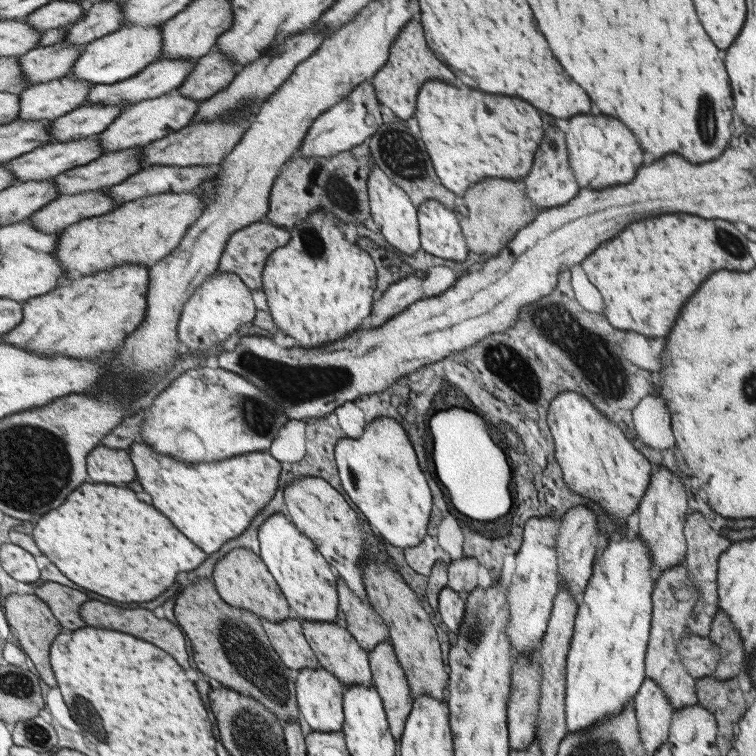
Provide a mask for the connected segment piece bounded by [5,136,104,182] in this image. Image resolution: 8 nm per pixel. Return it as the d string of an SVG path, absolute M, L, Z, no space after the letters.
M94 136L71 142L52 141L5 165L18 181L49 180L78 166L85 166L103 154L104 147Z

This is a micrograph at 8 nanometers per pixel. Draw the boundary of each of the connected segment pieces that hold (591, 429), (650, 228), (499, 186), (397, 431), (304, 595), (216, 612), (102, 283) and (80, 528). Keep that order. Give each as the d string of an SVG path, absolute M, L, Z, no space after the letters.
M565 391L552 398L547 414L549 430L553 430L553 442L557 442L557 462L561 462L561 470L565 470L565 484L575 494L588 498L591 506L603 509L608 517L617 523L618 530L625 529L625 518L635 512L639 498L647 492L649 480L649 462L637 452L632 442L626 437L622 428L611 422L588 398L575 392Z
M667 214L629 224L621 234L617 234L617 238L593 250L593 254L581 262L581 268L587 274L587 280L601 292L605 318L613 328L635 330L643 336L667 336L681 306L707 278L707 274L713 274L717 268L751 270L753 260L747 254L747 238L735 230L733 224L723 220L703 220L687 214Z
M497 178L477 182L477 186L471 186L465 192L461 204L453 207L460 220L468 250L479 255L486 252L492 255L499 253L516 236L516 232L527 226L542 209L528 197L523 182L497 180Z
M391 418L366 422L363 432L351 440L341 438L333 447L333 460L343 490L365 515L366 528L397 548L417 546L426 535L431 494L419 470L415 452L403 428Z
M275 513L270 516L259 532L261 542L260 555L264 558L269 570L284 590L289 604L296 616L303 622L333 623L337 616L337 594L335 578L329 572L329 561L318 549L309 535L301 532L291 520L291 516Z
M209 579L187 588L177 598L175 614L193 640L195 660L201 672L245 696L256 698L285 722L301 716L296 685L300 671L290 669L283 662L265 630L263 618L225 602L216 584Z
M126 263L123 266L100 270L95 274L62 281L51 292L31 298L24 306L24 320L13 330L13 334L5 334L9 342L21 346L23 350L33 350L37 354L69 354L69 358L89 358L99 360L107 352L113 352L122 346L131 334L141 328L148 313L148 292L151 285L151 268L146 264Z
M109 484L79 486L63 506L41 517L32 535L39 548L59 566L59 570L69 580L117 602L151 602L177 582L177 574L201 568L209 557L195 542L179 532L171 520L155 506L141 502L131 488Z

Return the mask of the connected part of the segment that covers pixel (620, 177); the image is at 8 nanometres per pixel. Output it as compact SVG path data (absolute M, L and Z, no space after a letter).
M589 114L577 115L567 122L565 142L568 147L568 161L580 188L599 190L605 186L627 184L629 180L633 180L637 168L641 166L643 150L639 148L629 128L625 128L625 124L609 116L593 118Z

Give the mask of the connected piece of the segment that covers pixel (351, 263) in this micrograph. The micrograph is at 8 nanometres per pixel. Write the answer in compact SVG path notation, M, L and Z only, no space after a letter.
M317 211L311 213L311 216L291 228L291 242L285 247L275 250L272 256L268 258L264 273L265 296L269 310L274 316L279 330L286 337L290 338L292 343L299 342L299 347L317 348L327 345L327 342L333 340L343 341L343 336L357 328L363 318L369 316L369 310L372 310L373 286L375 286L375 266L365 250L359 246L345 242L343 232L339 230L338 218L327 211Z

